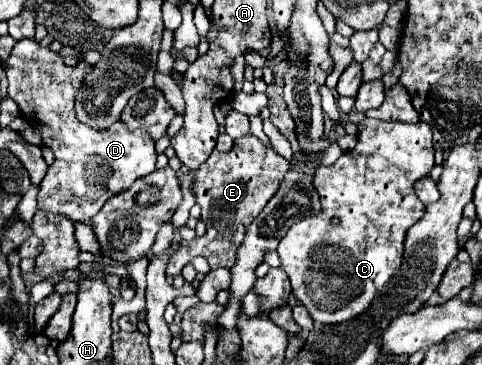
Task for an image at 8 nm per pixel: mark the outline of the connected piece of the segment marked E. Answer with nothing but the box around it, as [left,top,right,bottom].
[167,135,289,277]

